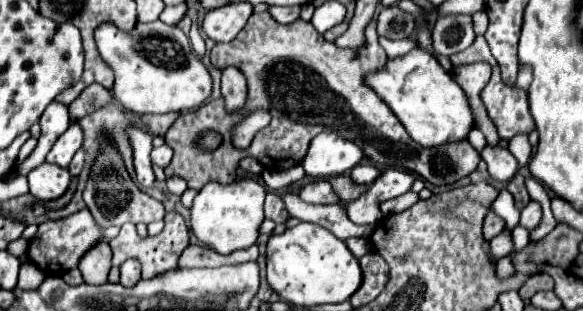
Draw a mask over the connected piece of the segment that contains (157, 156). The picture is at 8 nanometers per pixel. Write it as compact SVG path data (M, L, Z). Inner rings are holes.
M168 144L152 150L152 164L160 166L160 168L166 168L170 164L170 160L172 160L172 148Z

